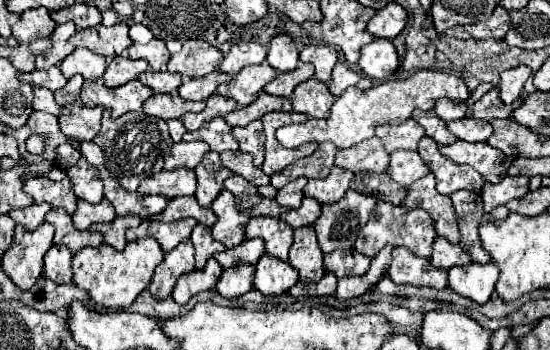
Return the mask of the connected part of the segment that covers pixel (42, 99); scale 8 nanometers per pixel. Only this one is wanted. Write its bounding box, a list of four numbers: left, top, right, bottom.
[34,87,64,117]

